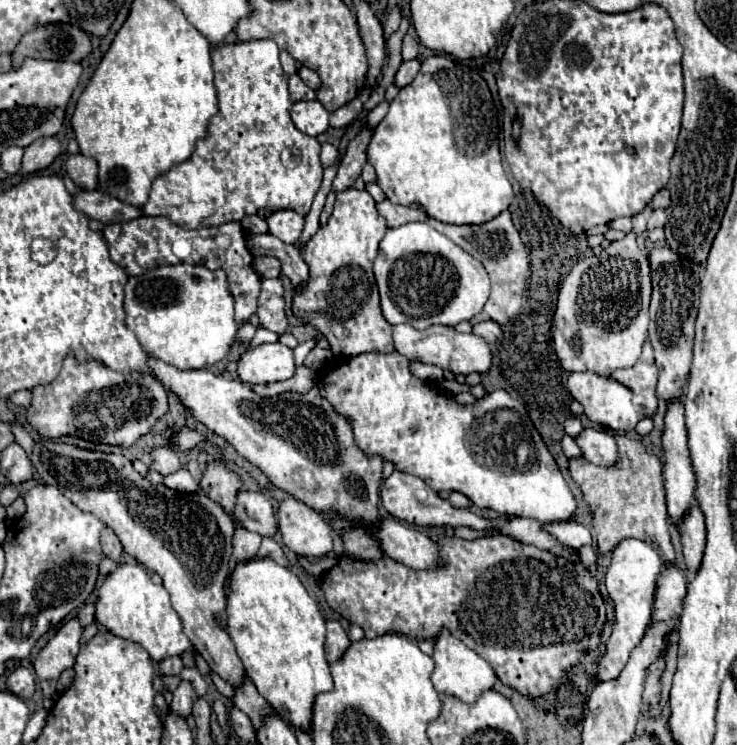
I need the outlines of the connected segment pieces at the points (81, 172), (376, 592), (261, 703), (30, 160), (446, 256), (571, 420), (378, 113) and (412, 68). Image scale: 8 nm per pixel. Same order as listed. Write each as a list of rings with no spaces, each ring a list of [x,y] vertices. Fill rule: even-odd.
[[[81,153],[71,155],[67,159],[67,175],[83,191],[97,189],[97,161],[93,157],[85,157]]]
[[[507,535],[479,537],[473,541],[443,537],[439,546],[443,567],[433,567],[431,571],[415,571],[389,557],[381,557],[375,563],[339,557],[337,565],[323,577],[325,599],[333,611],[361,625],[367,639],[385,633],[407,633],[407,637],[417,641],[435,639],[439,631],[447,627],[451,635],[477,651],[495,669],[503,685],[519,691],[527,699],[547,695],[587,651],[599,647],[599,637],[607,623],[605,603],[599,593],[599,581],[581,561],[575,563],[557,557],[535,545],[523,545]]]
[[[247,675],[243,677],[243,683],[235,687],[233,699],[235,699],[237,709],[241,709],[243,713],[249,713],[249,719],[253,721],[253,727],[255,727],[255,729],[263,723],[261,717],[263,717],[265,713],[271,713],[271,711],[273,711],[273,709],[269,707],[269,703],[259,695],[259,691],[255,689],[255,685],[251,683],[251,679],[249,679]]]
[[[43,137],[43,139],[35,139],[35,143],[31,143],[31,147],[25,147],[25,155],[21,161],[21,175],[27,173],[35,173],[39,169],[45,169],[53,163],[53,159],[59,155],[61,145],[57,141],[57,137]]]
[[[407,223],[389,229],[373,269],[381,293],[381,309],[391,325],[407,323],[419,331],[433,325],[455,327],[477,315],[489,299],[485,267],[427,223]]]
[[[569,415],[569,417],[565,419],[565,433],[567,433],[567,435],[571,435],[571,437],[575,437],[575,435],[579,435],[581,431],[583,431],[583,425],[581,425],[579,417]]]
[[[383,99],[383,101],[369,113],[369,117],[367,117],[367,125],[373,129],[373,127],[387,115],[387,109],[389,109],[389,101]]]
[[[419,59],[403,61],[401,67],[399,67],[399,71],[397,71],[397,75],[395,75],[395,85],[397,85],[397,87],[409,85],[409,83],[415,79],[415,75],[419,73],[419,69],[421,69],[421,61],[419,61]]]

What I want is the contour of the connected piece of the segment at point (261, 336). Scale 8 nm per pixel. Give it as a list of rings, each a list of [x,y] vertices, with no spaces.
[[[259,328],[251,340],[250,349],[255,348],[263,343],[273,343],[279,340],[279,335],[267,329]]]

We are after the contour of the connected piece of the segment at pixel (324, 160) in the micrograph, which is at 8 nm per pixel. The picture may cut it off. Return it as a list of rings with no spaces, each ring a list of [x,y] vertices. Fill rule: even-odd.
[[[323,143],[323,145],[321,145],[321,165],[323,165],[323,167],[333,165],[335,159],[337,159],[337,155],[339,155],[339,151],[337,151],[337,147],[333,147],[331,143]]]

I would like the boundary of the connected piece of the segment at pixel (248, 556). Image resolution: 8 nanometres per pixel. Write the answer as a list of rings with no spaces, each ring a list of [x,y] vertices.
[[[237,525],[235,537],[233,537],[233,555],[231,555],[231,561],[229,561],[229,569],[231,569],[229,573],[233,573],[233,569],[239,563],[247,563],[247,561],[255,559],[259,545],[261,545],[261,535],[255,535],[255,533],[247,531],[245,527]]]

